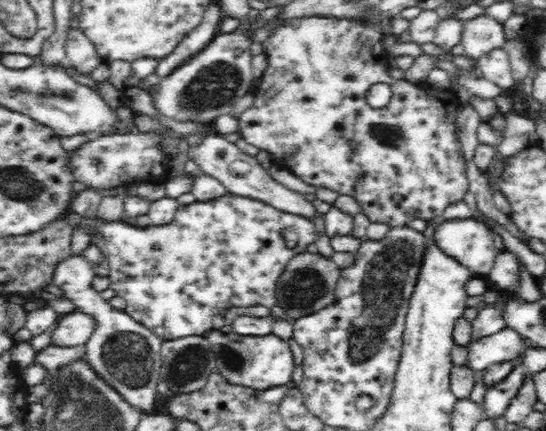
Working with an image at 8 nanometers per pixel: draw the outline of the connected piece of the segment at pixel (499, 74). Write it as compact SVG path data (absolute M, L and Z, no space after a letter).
M502 47L494 48L491 52L480 56L477 64L481 69L481 76L491 80L501 88L508 90L516 86L511 77L511 67L509 66L509 55Z

